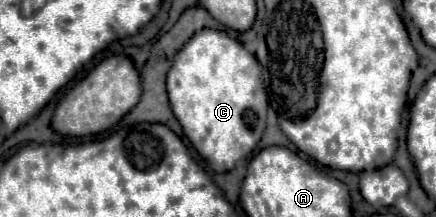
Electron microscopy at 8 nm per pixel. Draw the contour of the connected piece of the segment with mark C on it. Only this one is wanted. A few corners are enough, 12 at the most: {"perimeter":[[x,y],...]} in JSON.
{"perimeter":[[202,29],[166,85],[174,117],[214,171],[262,139],[260,65]]}

